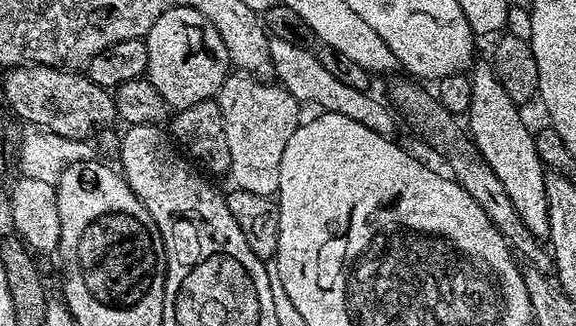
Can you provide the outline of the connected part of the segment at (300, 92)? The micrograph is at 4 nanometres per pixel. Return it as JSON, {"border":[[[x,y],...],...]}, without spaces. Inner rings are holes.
{"border":[[[270,38],[270,68],[277,85],[284,87],[300,104],[311,102],[319,106],[319,111],[327,114],[343,114],[348,120],[356,120],[364,124],[364,128],[372,128],[377,134],[393,135],[394,118],[391,107],[385,101],[377,102],[373,93],[348,88],[341,80],[336,80],[324,64],[320,64],[317,53],[313,49],[305,50],[296,44],[287,44],[285,40]],[[391,114],[391,115],[390,115]],[[394,117],[394,118],[393,118]]]}

